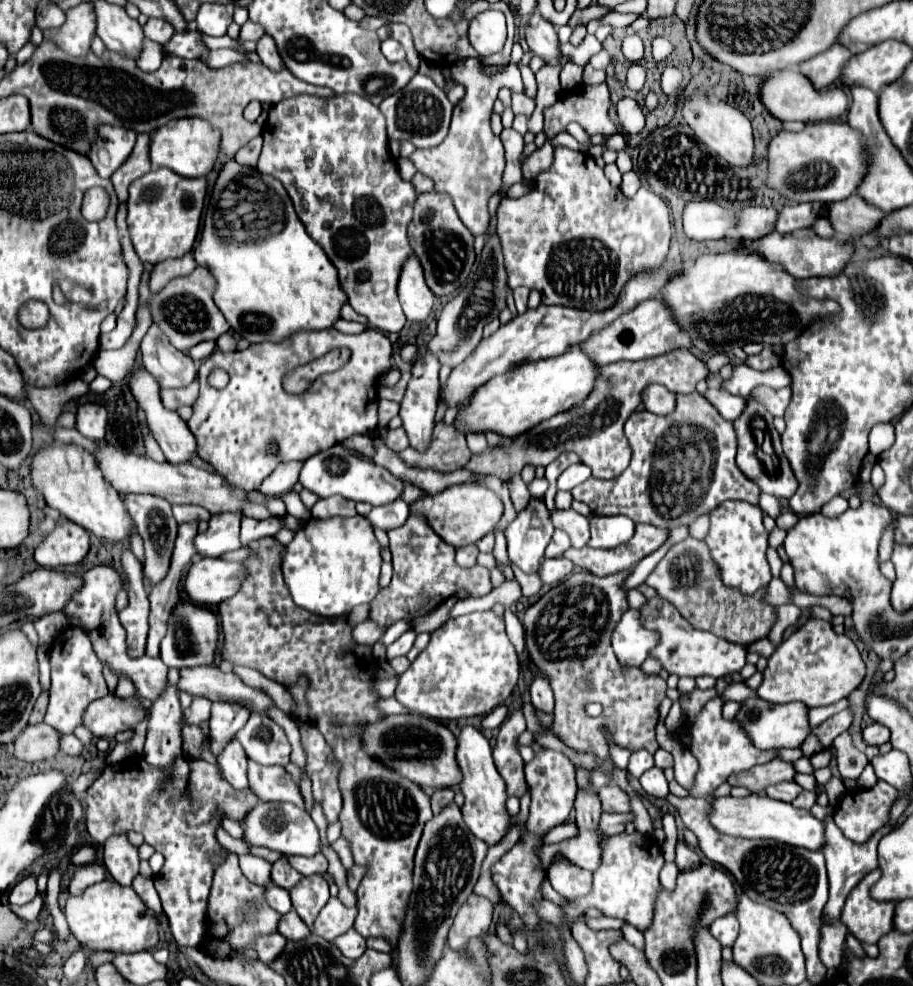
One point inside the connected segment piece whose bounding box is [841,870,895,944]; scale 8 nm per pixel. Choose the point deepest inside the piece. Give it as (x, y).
(868, 920)

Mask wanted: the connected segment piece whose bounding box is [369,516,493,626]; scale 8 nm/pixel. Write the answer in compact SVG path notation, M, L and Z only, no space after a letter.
M411 516L401 528L389 530L389 548L393 554L393 580L387 588L383 588L371 602L371 616L377 624L381 626L391 626L397 620L413 620L419 616L429 614L433 608L437 608L437 604L441 604L443 600L447 600L449 596L453 596L455 592L459 592L461 588L469 592L469 596L485 596L493 590L491 578L489 578L489 568L485 566L471 566L471 568L461 568L455 562L455 548L445 544L431 528L429 524L425 524L423 516Z

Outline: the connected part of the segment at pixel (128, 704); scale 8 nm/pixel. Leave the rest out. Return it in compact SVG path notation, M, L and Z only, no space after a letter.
M109 694L101 700L95 700L95 704L89 704L83 724L89 726L97 738L113 738L117 732L133 730L141 720L145 720L145 710L147 708L137 694L129 698L117 698Z

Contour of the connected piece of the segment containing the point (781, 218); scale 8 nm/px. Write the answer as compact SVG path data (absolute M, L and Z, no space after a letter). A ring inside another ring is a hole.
M793 204L783 206L779 210L775 230L777 232L793 232L799 228L809 228L813 220L819 216L821 204Z

